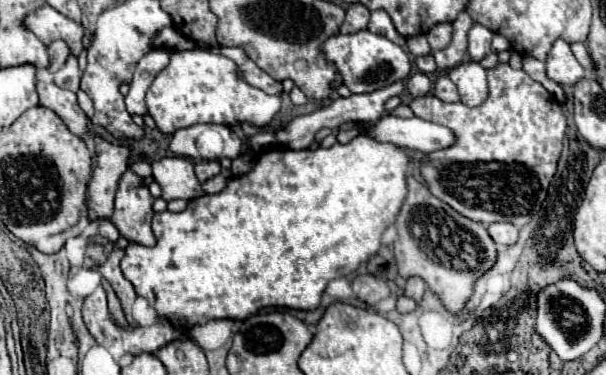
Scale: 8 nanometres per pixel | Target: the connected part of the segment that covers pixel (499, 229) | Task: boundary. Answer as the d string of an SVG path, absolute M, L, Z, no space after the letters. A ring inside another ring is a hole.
M489 224L487 232L495 240L495 244L515 244L519 234L519 230L513 224Z

